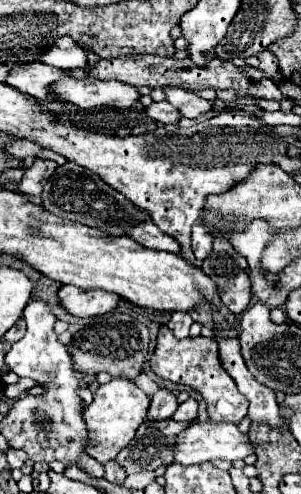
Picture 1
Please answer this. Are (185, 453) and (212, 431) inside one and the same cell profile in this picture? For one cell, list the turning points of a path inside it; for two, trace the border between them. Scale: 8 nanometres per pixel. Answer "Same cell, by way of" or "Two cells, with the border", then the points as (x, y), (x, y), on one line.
Same cell, by way of (186, 453)

